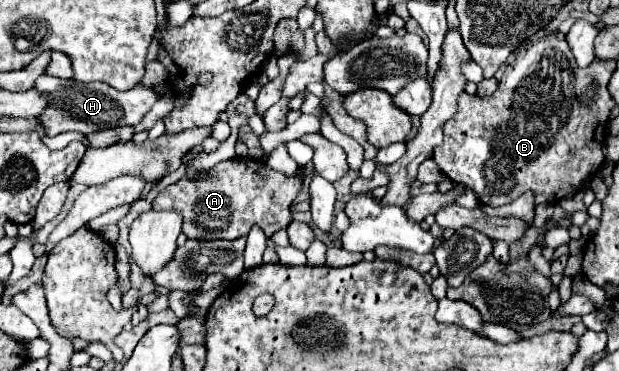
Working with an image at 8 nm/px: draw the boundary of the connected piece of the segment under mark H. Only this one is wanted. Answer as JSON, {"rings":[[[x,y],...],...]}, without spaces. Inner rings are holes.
{"rings":[[[79,82],[73,88],[51,92],[51,106],[39,118],[43,120],[43,128],[47,130],[47,136],[57,136],[69,130],[91,134],[115,126],[137,126],[139,120],[153,108],[153,104],[159,98],[163,96],[147,86],[135,86],[133,90],[119,92],[105,82],[89,82],[89,84]]]}

